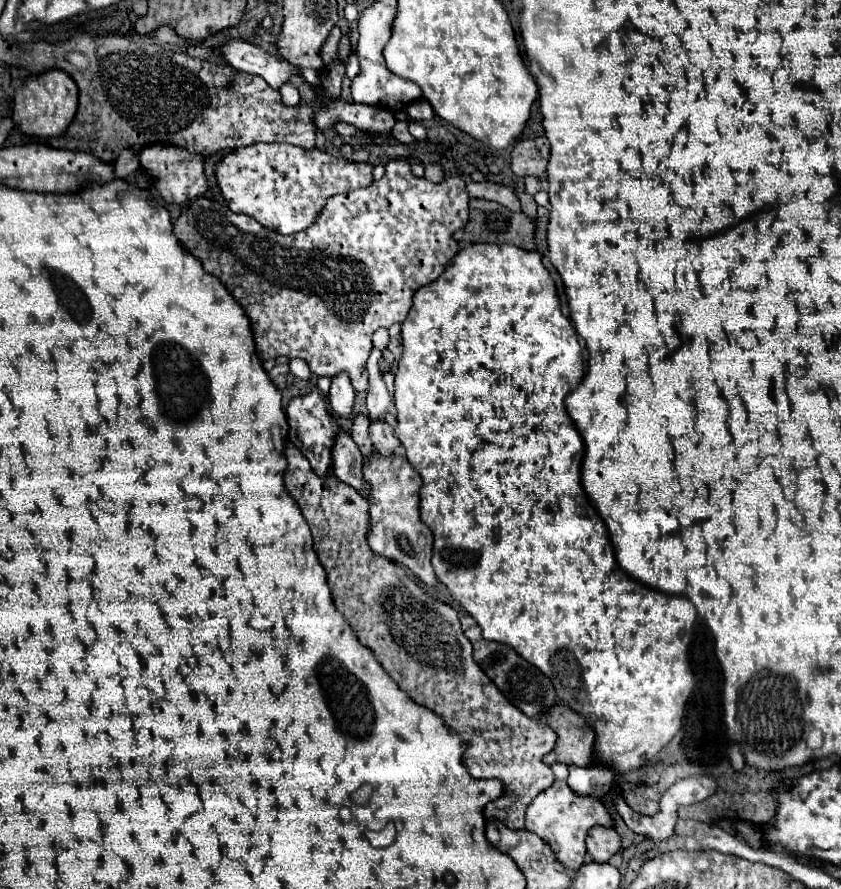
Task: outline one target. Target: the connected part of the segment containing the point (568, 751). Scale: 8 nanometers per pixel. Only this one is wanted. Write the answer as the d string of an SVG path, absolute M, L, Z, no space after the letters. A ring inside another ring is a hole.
M553 705L541 719L557 733L557 743L551 753L543 757L543 763L567 763L567 765L591 765L591 745L593 729L587 721L565 705Z

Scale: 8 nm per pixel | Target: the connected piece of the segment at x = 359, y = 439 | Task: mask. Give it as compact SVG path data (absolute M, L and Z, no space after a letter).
M355 413L355 415L353 415L351 437L353 437L353 441L359 445L363 457L367 457L367 453L371 453L371 449L373 449L367 429L369 429L369 419L367 419L367 415L365 415L365 413Z

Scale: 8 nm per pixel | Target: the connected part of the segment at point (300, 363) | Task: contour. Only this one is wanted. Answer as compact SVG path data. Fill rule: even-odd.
M289 359L289 371L299 377L299 379L309 379L311 377L311 371L307 369L307 363L303 359Z

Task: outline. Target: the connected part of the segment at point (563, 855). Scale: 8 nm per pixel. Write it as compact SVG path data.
M555 781L549 789L541 791L525 813L525 827L543 837L551 845L557 861L567 869L577 869L583 864L586 855L585 838L593 825L613 825L609 811L597 797L579 795L565 781Z

